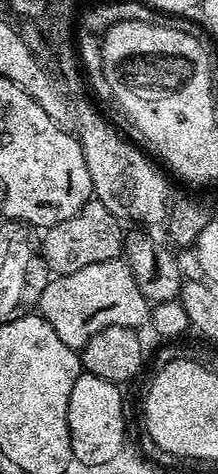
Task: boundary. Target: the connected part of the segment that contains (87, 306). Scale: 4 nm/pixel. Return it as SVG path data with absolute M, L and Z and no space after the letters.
M115 259L104 263L92 263L92 267L80 267L80 271L72 271L61 275L51 276L47 281L44 291L40 295L36 306L37 312L68 343L68 347L75 351L80 351L96 331L104 331L104 327L128 327L138 329L142 324L151 320L151 302L140 291L132 271L126 266L125 260Z

